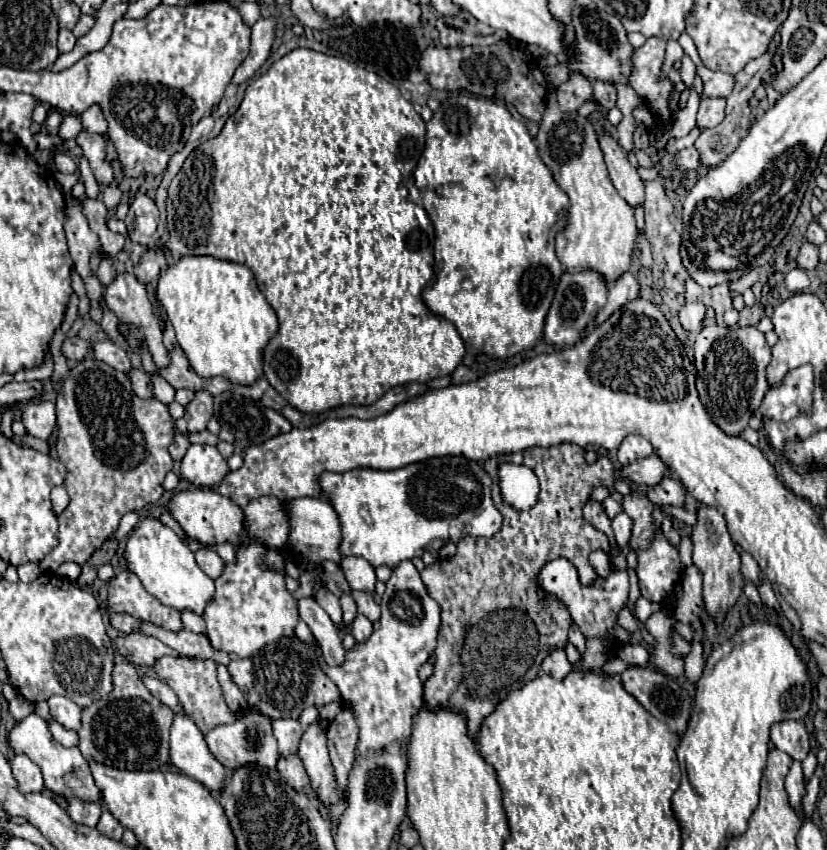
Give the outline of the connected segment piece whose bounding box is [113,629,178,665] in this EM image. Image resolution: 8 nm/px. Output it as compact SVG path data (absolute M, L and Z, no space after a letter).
M135 629L129 635L119 635L113 645L115 653L127 657L135 665L153 665L153 661L165 657L165 655L178 656L175 649L167 647L153 635L143 635L139 629Z

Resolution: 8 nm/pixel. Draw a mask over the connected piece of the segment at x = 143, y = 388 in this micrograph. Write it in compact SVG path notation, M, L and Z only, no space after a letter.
M133 369L129 373L129 379L133 383L133 391L141 397L141 399L153 399L153 381L149 375L145 375L145 371L141 369Z

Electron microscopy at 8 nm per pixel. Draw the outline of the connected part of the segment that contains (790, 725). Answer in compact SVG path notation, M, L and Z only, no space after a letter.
M783 721L773 725L771 741L779 751L787 753L797 761L803 761L809 753L809 735L805 731L805 725L799 721Z

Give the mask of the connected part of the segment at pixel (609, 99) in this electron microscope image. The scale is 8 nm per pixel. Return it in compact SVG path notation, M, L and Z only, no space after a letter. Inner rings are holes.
M595 81L595 83L593 83L593 89L595 89L593 95L595 95L595 99L599 101L601 107L605 107L607 111L615 107L615 103L617 103L617 89L615 89L611 83Z

